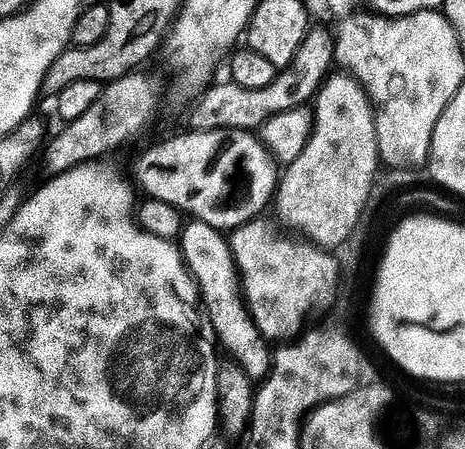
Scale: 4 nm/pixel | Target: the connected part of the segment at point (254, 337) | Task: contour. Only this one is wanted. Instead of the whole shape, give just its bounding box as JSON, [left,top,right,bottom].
[179,220,272,381]

